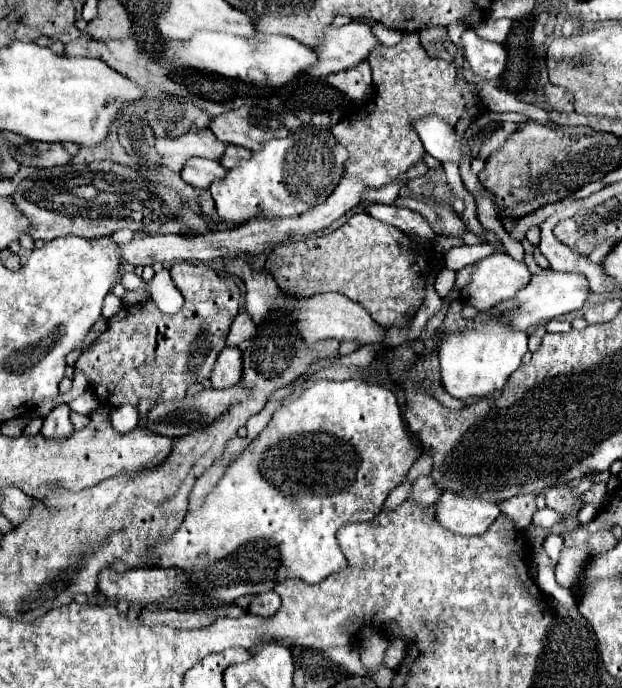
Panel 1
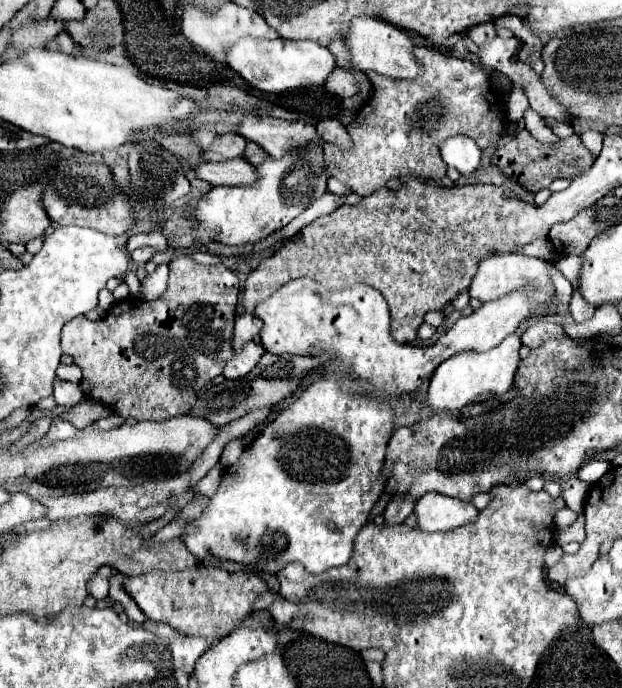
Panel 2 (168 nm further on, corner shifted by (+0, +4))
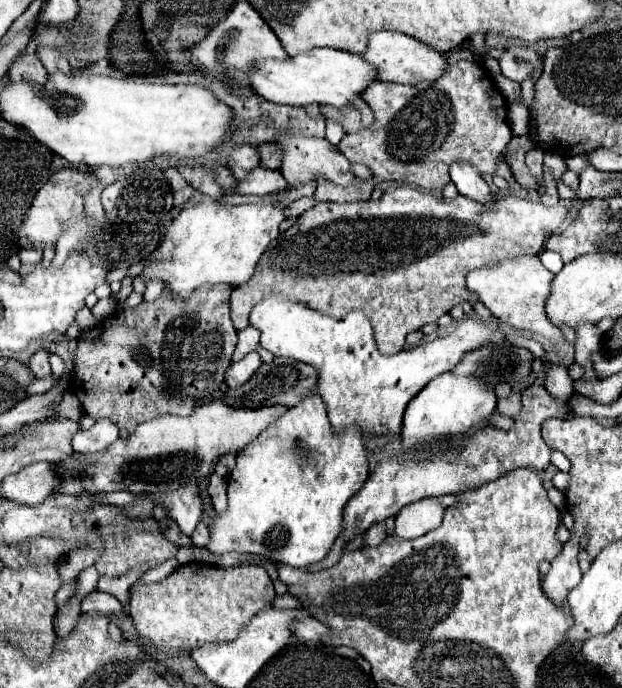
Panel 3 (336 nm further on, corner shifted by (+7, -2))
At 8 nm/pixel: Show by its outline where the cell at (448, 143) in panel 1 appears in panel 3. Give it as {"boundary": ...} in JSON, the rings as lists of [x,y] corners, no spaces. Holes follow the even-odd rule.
{"boundary":[[[453,162],[449,168],[449,174],[461,196],[467,196],[477,202],[485,202],[493,196],[487,182],[481,178],[477,170],[473,170],[473,166],[465,162]]]}

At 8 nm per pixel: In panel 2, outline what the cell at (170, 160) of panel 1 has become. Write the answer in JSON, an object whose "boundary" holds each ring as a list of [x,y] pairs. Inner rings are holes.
{"boundary":[[[232,132],[232,134],[224,134],[218,136],[216,142],[212,144],[212,148],[208,152],[204,152],[204,160],[212,160],[212,162],[228,162],[232,158],[240,158],[244,154],[246,148],[246,138]]]}

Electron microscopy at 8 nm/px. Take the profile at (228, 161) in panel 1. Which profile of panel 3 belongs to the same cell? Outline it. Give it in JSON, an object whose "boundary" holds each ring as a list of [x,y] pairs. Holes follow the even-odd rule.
{"boundary":[[[277,144],[257,146],[257,152],[259,152],[259,158],[261,158],[261,166],[263,168],[277,170],[281,166],[281,150],[279,150]]]}

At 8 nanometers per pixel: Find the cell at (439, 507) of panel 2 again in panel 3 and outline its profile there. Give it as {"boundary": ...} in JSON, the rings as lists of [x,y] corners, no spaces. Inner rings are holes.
{"boundary":[[[421,498],[405,506],[395,516],[395,536],[405,540],[415,540],[425,532],[431,532],[441,526],[445,506],[435,498]]]}

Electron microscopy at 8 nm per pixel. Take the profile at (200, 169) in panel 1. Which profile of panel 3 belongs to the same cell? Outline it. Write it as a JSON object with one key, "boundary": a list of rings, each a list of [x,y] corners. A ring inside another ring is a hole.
{"boundary":[[[253,168],[253,172],[247,172],[243,180],[237,182],[237,186],[231,190],[233,194],[269,194],[275,190],[285,188],[287,182],[281,176],[279,170],[263,170],[263,168]]]}

